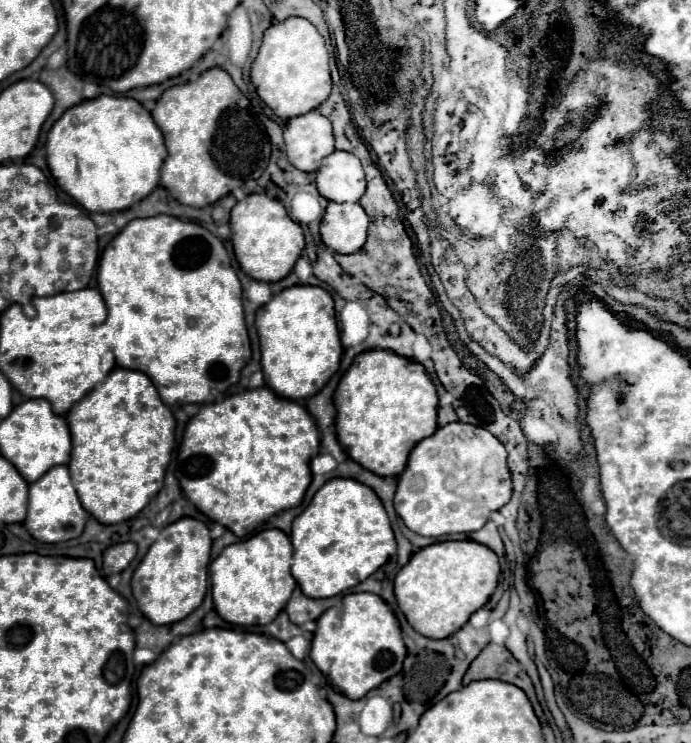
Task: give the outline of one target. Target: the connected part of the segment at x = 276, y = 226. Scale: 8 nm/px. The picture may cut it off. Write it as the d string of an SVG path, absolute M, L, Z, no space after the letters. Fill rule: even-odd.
M249 194L237 202L231 210L229 224L233 252L241 270L261 282L277 282L285 278L305 248L303 230L299 224L289 218L285 206L279 200L269 198L267 194Z

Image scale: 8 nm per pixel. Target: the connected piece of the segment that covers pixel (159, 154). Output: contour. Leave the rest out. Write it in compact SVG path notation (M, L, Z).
M107 94L65 110L49 130L45 148L53 178L87 212L119 212L149 196L167 156L151 114L133 98Z

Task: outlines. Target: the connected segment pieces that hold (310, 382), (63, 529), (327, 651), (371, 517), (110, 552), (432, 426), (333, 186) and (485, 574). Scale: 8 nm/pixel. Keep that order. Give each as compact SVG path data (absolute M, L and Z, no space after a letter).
M291 286L275 294L257 310L255 326L261 342L265 384L281 398L305 400L317 394L337 372L343 346L335 320L333 298L319 286Z
M53 466L51 470L47 470L47 474L43 474L37 482L29 486L29 508L27 508L25 528L35 540L55 544L77 538L81 536L85 522L87 522L87 512L83 510L77 498L67 466Z
M353 592L325 610L317 620L311 660L347 698L363 698L381 682L399 674L407 648L391 608L371 592Z
M333 478L315 492L311 504L293 520L291 542L295 548L291 574L309 598L331 598L353 588L397 550L381 500L369 486L353 478Z
M121 542L121 544L109 546L103 552L103 576L123 572L131 564L135 554L137 554L137 544L135 542Z
M367 350L355 356L333 396L341 448L363 468L379 476L399 476L411 448L437 430L437 390L425 368L391 350Z
M335 150L317 170L317 190L333 202L359 202L365 194L365 176L357 156Z
M447 540L417 550L395 576L395 598L407 622L423 636L447 638L469 616L485 606L499 580L499 560L493 550L473 540Z

